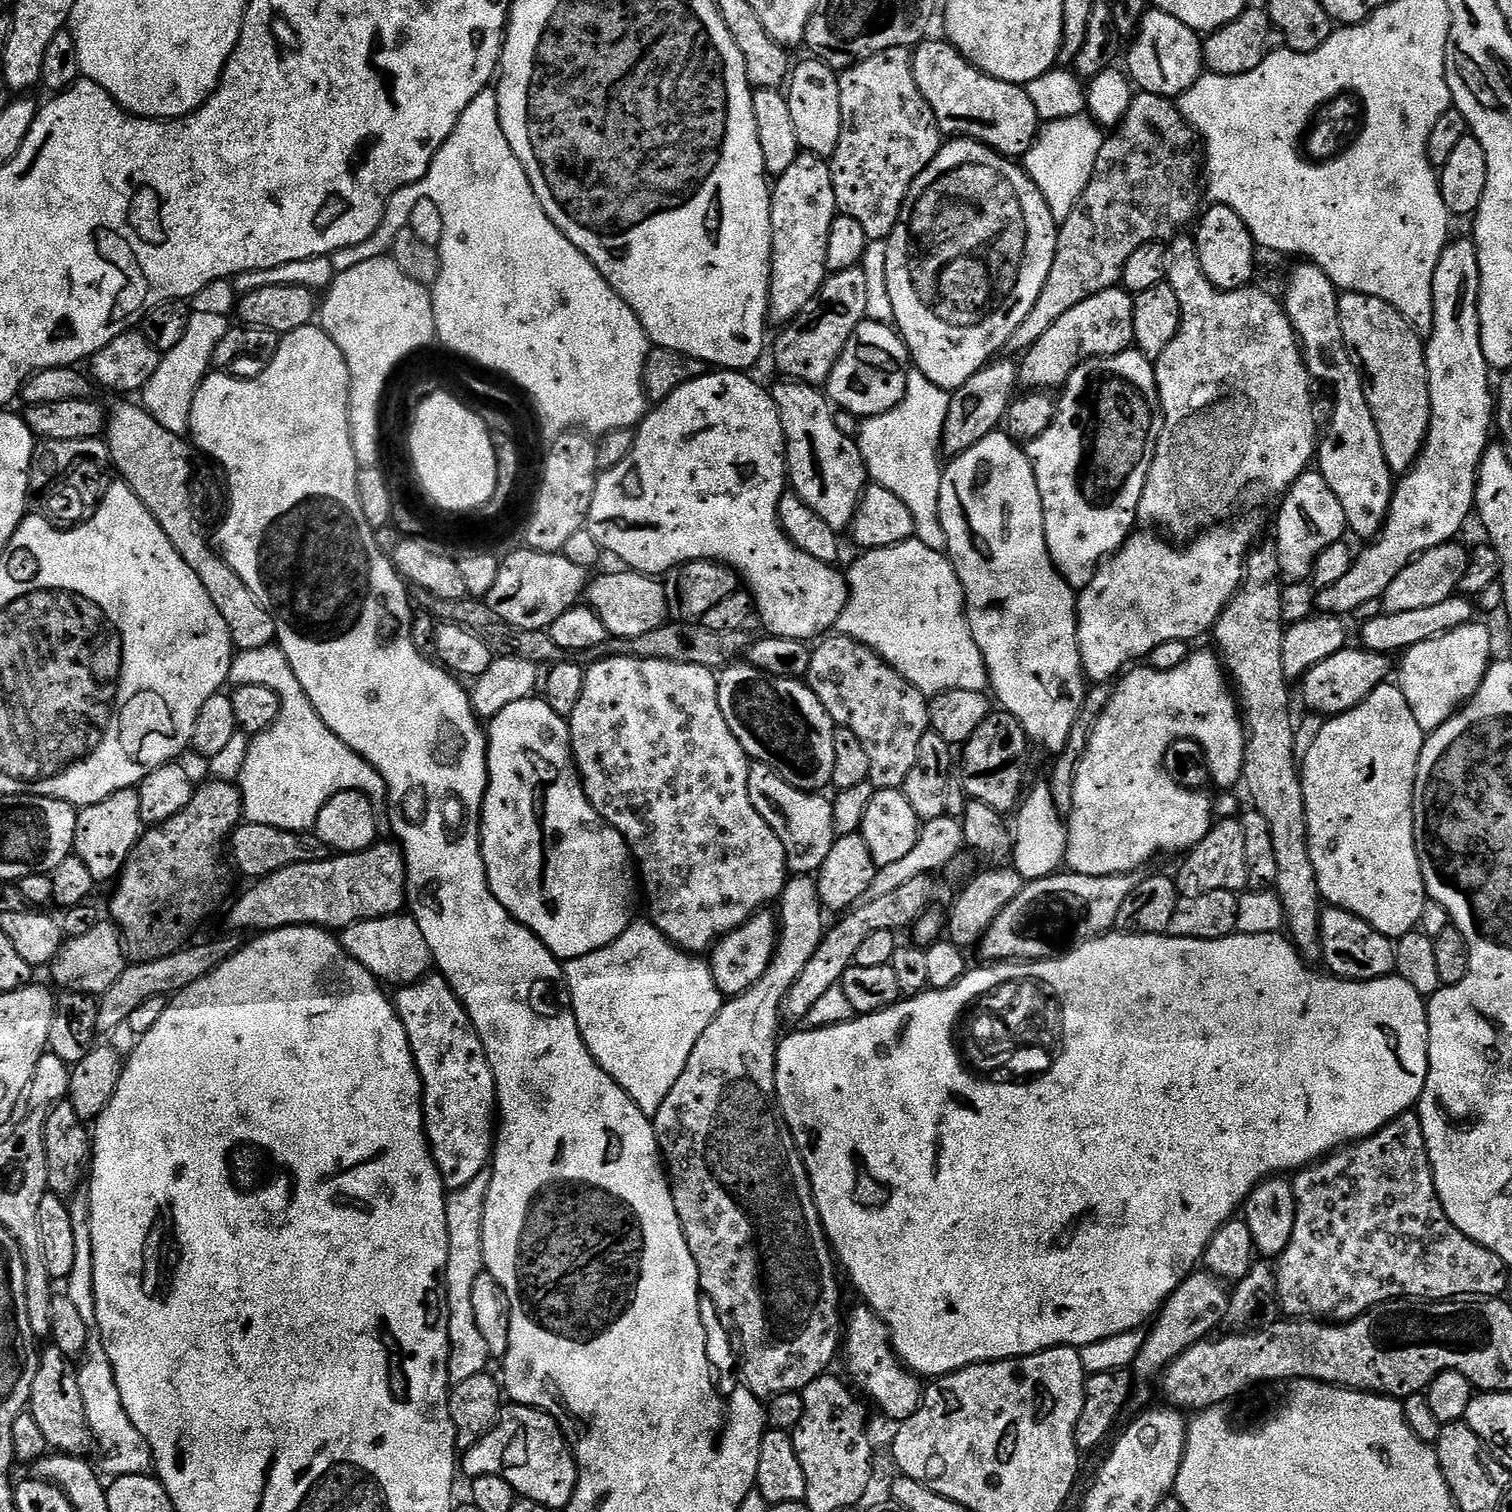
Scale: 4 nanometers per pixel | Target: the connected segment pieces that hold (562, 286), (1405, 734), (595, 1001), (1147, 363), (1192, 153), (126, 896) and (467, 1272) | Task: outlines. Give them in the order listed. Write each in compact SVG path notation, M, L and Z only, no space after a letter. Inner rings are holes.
M495 87L484 88L482 94L478 94L478 98L474 98L474 102L470 102L470 106L466 106L462 118L458 118L454 130L444 139L444 144L438 150L438 154L430 162L430 170L425 176L417 184L411 184L398 190L398 194L394 194L394 198L388 200L384 211L384 220L378 226L378 230L374 230L372 237L366 242L358 242L358 246L346 246L342 250L332 253L330 257L331 271L333 273L345 272L362 262L370 262L379 256L387 257L392 251L394 238L398 238L398 230L408 227L414 205L422 202L424 196L430 198L430 202L434 202L434 206L438 206L438 211L442 214L442 242L439 246L440 277L438 282L431 285L430 288L434 306L434 322L436 323L436 340L445 349L459 353L468 352L469 358L484 360L486 366L504 368L504 372L516 376L517 382L524 384L524 388L528 388L528 392L532 392L536 404L540 404L535 415L541 415L544 420L548 420L548 431L545 432L545 437L555 438L564 432L583 430L585 433L599 438L605 432L613 432L619 428L635 429L650 411L650 401L644 392L644 367L650 351L650 341L646 330L642 326L642 322L638 322L634 310L630 310L630 306L626 302L622 302L619 294L612 289L610 282L606 282L606 278L602 278L602 274L594 266L594 262L590 262L590 258L586 258L586 254L582 254L582 250L578 250L578 246L574 246L574 242L570 242L570 238L566 238L566 234L562 234L562 230L558 230L558 226L554 226L554 222L548 217L546 210L542 210L542 202L538 202L538 198L534 194L534 186L530 186L530 178L526 174L522 162L518 162L514 150L510 150L510 142L506 142L506 134L500 125Z
M1385 682L1376 687L1361 704L1354 706L1349 712L1343 712L1341 716L1334 716L1323 721L1324 725L1316 732L1312 745L1303 749L1302 763L1299 765L1300 781L1302 782L1302 794L1306 802L1306 822L1308 823L1308 849L1310 850L1310 862L1314 866L1314 874L1318 882L1318 890L1321 897L1331 907L1341 908L1374 926L1383 936L1395 942L1408 932L1417 931L1422 918L1422 906L1426 899L1424 891L1424 879L1418 862L1418 850L1414 842L1414 814L1412 803L1414 802L1414 782L1418 774L1418 762L1424 749L1426 733L1420 729L1418 722L1414 722L1414 713L1410 711L1410 702L1406 702L1406 694L1395 683Z
M633 922L614 942L605 948L579 956L563 965L568 997L572 999L574 1018L590 1054L622 1086L622 1090L644 1112L655 1117L666 1102L666 1094L682 1078L686 1062L694 1050L694 1042L702 1038L702 1030L714 1022L725 997L714 982L711 967L699 955L683 952L667 940L651 922Z
M1129 350L1117 356L1098 356L1094 360L1086 360L1083 364L1079 364L1074 370L1074 374L1068 379L1068 383L1064 385L1059 393L1056 417L1050 426L1050 430L1046 430L1046 434L1040 434L1038 438L1026 445L1028 460L1032 463L1034 478L1038 482L1038 494L1042 494L1046 546L1050 550L1050 558L1054 562L1054 566L1060 571L1060 577L1074 590L1086 587L1094 578L1097 568L1127 542L1128 537L1132 535L1137 527L1136 511L1138 510L1138 502L1142 498L1142 490L1146 486L1150 466L1154 462L1154 454L1158 446L1158 438L1162 434L1163 425L1164 411L1160 405L1160 395L1156 385L1156 369L1153 361L1146 359L1141 352Z
M1137 91L1126 114L1105 139L1102 150L1098 150L1098 162L1082 198L1078 198L1074 210L1070 210L1070 218L1059 225L1054 262L1046 286L1042 286L1042 294L1038 294L1038 302L1034 302L1034 310L1030 310L1022 326L1010 334L1003 351L1012 358L1027 352L1038 338L1042 338L1042 334L1046 334L1046 330L1050 330L1050 326L1054 326L1054 322L1058 322L1058 318L1062 318L1062 314L1066 314L1066 310L1074 310L1078 302L1086 302L1086 298L1094 298L1094 294L1102 294L1102 290L1117 287L1122 281L1122 270L1126 270L1126 262L1130 262L1134 250L1147 244L1171 242L1181 235L1187 229L1184 227L1201 215L1202 169L1205 164L1204 142L1177 110L1176 100Z
M208 778L201 788L199 785L193 791L190 804L184 810L178 810L178 814L166 818L166 822L151 825L141 835L124 869L120 871L114 884L116 889L112 892L110 919L120 930L120 939L124 942L129 961L145 964L181 951L193 939L192 931L211 912L219 910L228 892L226 845L233 830L242 823L243 815L244 803L239 787L231 780Z
M485 1170L474 1178L474 1182L466 1182L466 1186L447 1193L446 1222L448 1223L448 1261L444 1271L444 1289L448 1295L448 1333L450 1334L450 1354L448 1355L448 1383L455 1386L458 1382L466 1382L474 1378L474 1374L482 1374L489 1367L490 1357L486 1350L486 1342L478 1331L478 1321L474 1319L474 1282L486 1271L484 1267L484 1207L486 1194L492 1181L491 1171Z

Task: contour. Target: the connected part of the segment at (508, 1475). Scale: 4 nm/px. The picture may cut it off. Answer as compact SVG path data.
M509 1403L500 1409L500 1420L477 1444L462 1456L462 1472L468 1478L497 1476L514 1486L517 1496L534 1498L549 1510L567 1509L576 1489L576 1459L559 1422L540 1408Z

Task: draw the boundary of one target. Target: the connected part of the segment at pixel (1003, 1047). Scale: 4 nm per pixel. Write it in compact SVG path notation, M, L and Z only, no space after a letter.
M996 984L996 996L972 996L972 1000L956 1012L956 1021L952 1021L952 1029L948 1032L952 1039L952 1052L957 1052L965 1073L980 1082L981 1074L986 1074L998 1062L1014 1062L1016 1042L1054 1042L1060 1028L1060 1020L1054 1014L1054 1010L1030 1010L1028 1006L1018 1008Z

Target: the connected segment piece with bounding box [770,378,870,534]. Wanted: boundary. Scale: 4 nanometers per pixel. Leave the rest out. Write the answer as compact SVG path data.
M780 378L777 381L776 385L771 385L770 391L773 402L778 406L778 414L782 418L784 441L788 447L788 482L791 491L796 492L798 498L802 498L802 502L806 502L806 506L810 506L810 510L814 510L814 514L818 514L818 518L826 522L826 526L833 528L837 534L847 533L852 527L856 507L870 483L859 443L853 437L851 440L840 429L829 397L817 385L787 378Z

